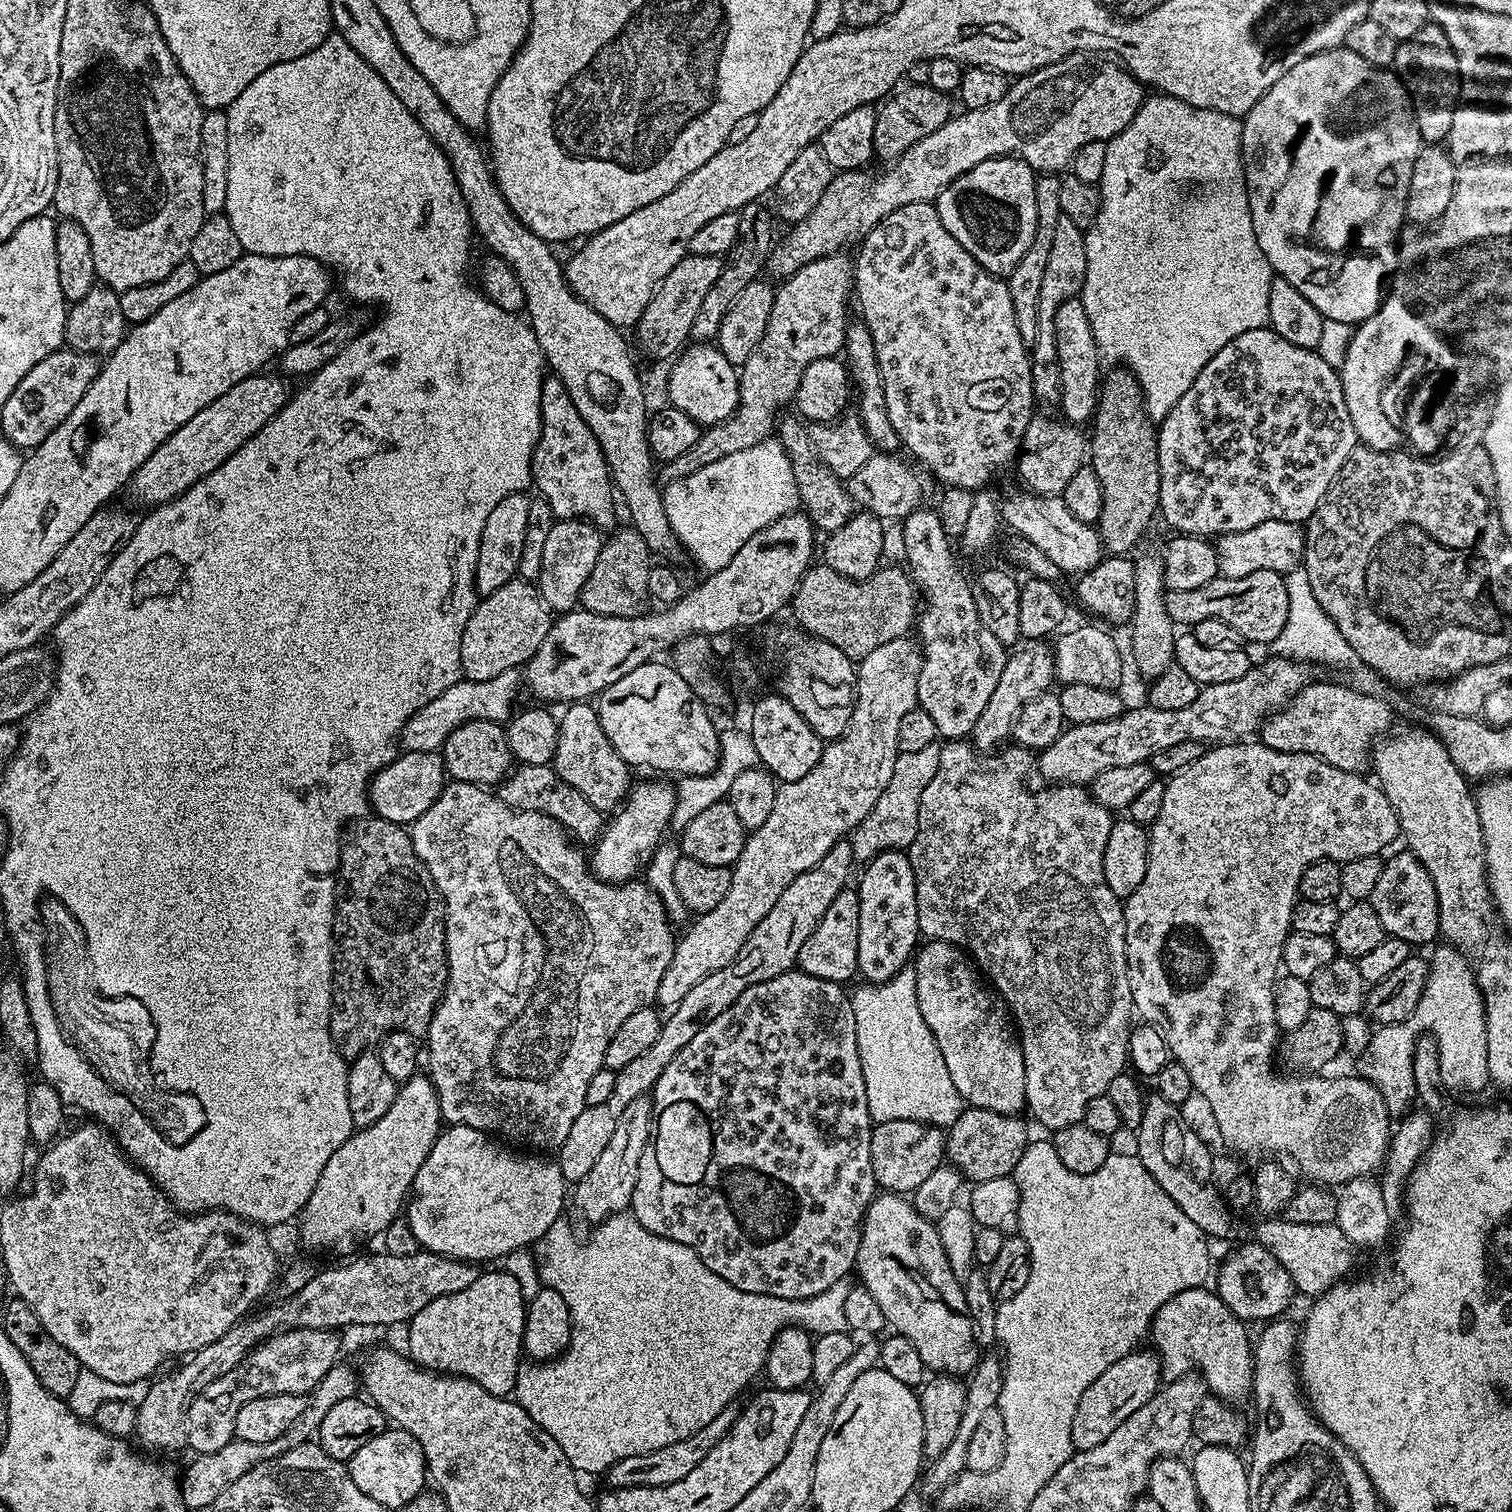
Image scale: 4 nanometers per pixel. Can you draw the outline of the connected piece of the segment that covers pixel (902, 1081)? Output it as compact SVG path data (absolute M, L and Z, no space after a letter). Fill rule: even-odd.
M915 967L903 968L894 978L881 984L865 983L863 987L856 993L853 991L850 999L858 1034L858 1054L862 1058L862 1078L866 1078L866 1102L873 1121L881 1124L913 1120L945 1130L951 1128L966 1104L950 1078L950 1070L946 1070L946 1058L942 1058L942 1050L934 1034L930 1034L930 1026L926 1026L926 1018L922 1018L922 1010L918 1010Z

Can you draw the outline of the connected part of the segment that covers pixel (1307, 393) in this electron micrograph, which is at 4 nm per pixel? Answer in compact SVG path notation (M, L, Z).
M1271 326L1258 330L1246 330L1246 334L1238 334L1210 362L1206 362L1204 369L1194 378L1194 386L1178 398L1174 410L1166 414L1164 420L1159 421L1156 434L1156 453L1158 454L1158 470L1160 471L1160 506L1159 515L1170 527L1176 528L1177 533L1189 536L1203 536L1205 538L1219 538L1227 532L1248 530L1250 526L1258 526L1262 522L1271 520L1285 520L1291 524L1307 522L1312 517L1318 502L1330 490L1338 470L1342 470L1342 462L1350 458L1350 450L1356 448L1358 441L1354 422L1350 422L1350 414L1346 411L1346 394L1342 394L1342 382L1337 369L1326 362L1326 358L1319 356L1311 348L1294 346L1294 342L1286 342Z

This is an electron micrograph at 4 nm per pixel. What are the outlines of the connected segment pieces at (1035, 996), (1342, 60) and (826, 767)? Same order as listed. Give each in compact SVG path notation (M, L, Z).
M967 739L950 740L941 747L938 774L934 774L934 778L930 778L930 786L922 790L922 802L918 810L918 834L907 853L914 866L918 926L921 933L928 940L945 940L955 947L963 948L978 965L979 971L990 981L1000 999L1008 1005L1009 1013L1018 1025L1019 1046L1024 1051L1024 1102L1027 1115L1032 1115L1042 1127L1048 1128L1047 1130L1055 1130L1081 1123L1089 1102L1105 1095L1110 1082L1114 1082L1114 1078L1118 1078L1118 1074L1125 1071L1128 1064L1128 1033L1134 1020L1134 1009L1128 977L1124 904L1121 897L1116 896L1114 890L1110 890L1110 886L1106 886L1106 874L1102 870L1106 838L1110 838L1114 816L1109 809L1103 808L1092 799L1087 787L1079 784L1048 786L1045 792L1040 792L1037 796L1028 796L1027 790L1024 789L1024 779L1028 776L1028 767L1031 764L1033 767L1033 753L1027 748L1011 747L1005 747L995 754L981 754Z
M1346 47L1331 48L1313 56L1302 58L1242 118L1242 150L1244 177L1250 206L1250 222L1254 222L1254 238L1258 238L1258 247L1266 254L1273 273L1279 279L1290 282L1310 306L1314 306L1325 320L1346 322L1353 326L1361 324L1370 314L1380 309L1386 295L1386 285L1397 271L1400 262L1400 233L1406 224L1406 198L1410 190L1410 174L1414 170L1414 158L1418 158L1422 141L1418 134L1416 115L1412 113L1412 103L1404 84L1395 71L1378 66L1370 66L1363 58L1358 58L1354 50Z
M911 635L894 638L894 642L885 642L883 646L878 646L878 650L866 654L866 658L859 661L856 669L854 714L850 714L846 730L837 740L825 743L818 758L818 766L814 766L810 774L805 774L794 782L783 782L777 787L774 807L770 809L766 822L751 829L742 846L742 854L738 854L731 867L730 890L726 890L726 898L722 898L722 902L718 902L714 910L699 913L693 919L696 921L685 930L684 936L682 932L677 939L674 958L670 958L670 966L666 966L662 982L658 982L655 1003L661 1009L675 1008L697 982L706 978L706 974L714 974L714 970L722 970L722 966L728 965L734 959L734 954L742 950L754 926L758 926L758 922L762 922L762 918L766 918L766 914L774 910L774 902L778 902L782 890L786 890L786 886L790 886L790 882L794 882L798 874L818 866L818 862L822 862L822 858L830 854L833 846L855 832L866 814L874 810L874 802L882 798L882 790L886 790L886 782L890 782L890 774L894 774L894 762L901 753L898 746L898 725L907 712L918 707L918 674L922 670L923 661L924 653Z

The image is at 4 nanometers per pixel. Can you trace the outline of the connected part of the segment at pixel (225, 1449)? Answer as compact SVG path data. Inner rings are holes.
M344 1362L336 1363L326 1374L326 1378L322 1378L322 1382L318 1382L318 1386L313 1388L305 1399L302 1414L298 1414L294 1426L290 1426L290 1430L286 1430L286 1434L278 1434L278 1438L274 1438L274 1442L242 1442L233 1438L230 1442L226 1442L226 1446L222 1446L222 1450L199 1453L195 1457L196 1461L179 1477L180 1493L184 1498L184 1504L190 1510L203 1510L214 1502L214 1498L218 1498L218 1494L222 1494L222 1490L226 1490L226 1486L238 1482L238 1478L242 1478L242 1474L246 1474L246 1470L254 1470L254 1466L278 1458L289 1452L294 1446L309 1443L319 1433L322 1418L326 1418L329 1410L337 1402L346 1402L346 1398L357 1395L357 1392L357 1373L353 1369L351 1372Z

